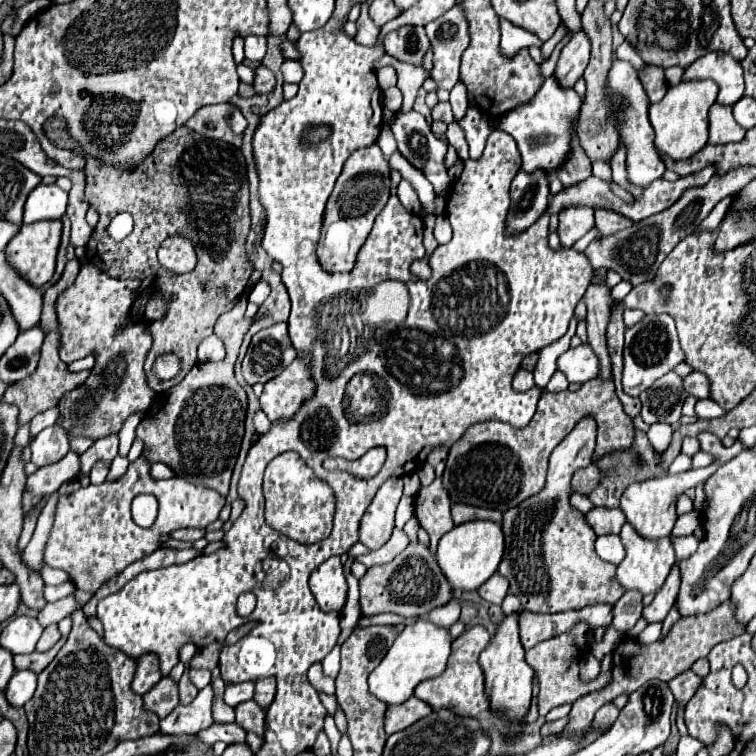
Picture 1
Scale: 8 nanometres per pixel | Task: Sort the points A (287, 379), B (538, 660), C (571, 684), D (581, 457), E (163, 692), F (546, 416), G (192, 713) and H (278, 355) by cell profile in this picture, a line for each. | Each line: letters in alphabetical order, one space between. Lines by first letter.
A
B C
D
E
F
G
H

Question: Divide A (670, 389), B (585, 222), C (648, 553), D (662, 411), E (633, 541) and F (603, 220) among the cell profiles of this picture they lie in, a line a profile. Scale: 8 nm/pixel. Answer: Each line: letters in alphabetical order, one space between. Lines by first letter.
A D
B
C E
F

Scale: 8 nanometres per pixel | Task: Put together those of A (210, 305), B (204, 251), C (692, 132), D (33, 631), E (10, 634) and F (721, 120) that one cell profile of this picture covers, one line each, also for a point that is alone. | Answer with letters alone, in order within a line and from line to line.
A B
C
D E
F

